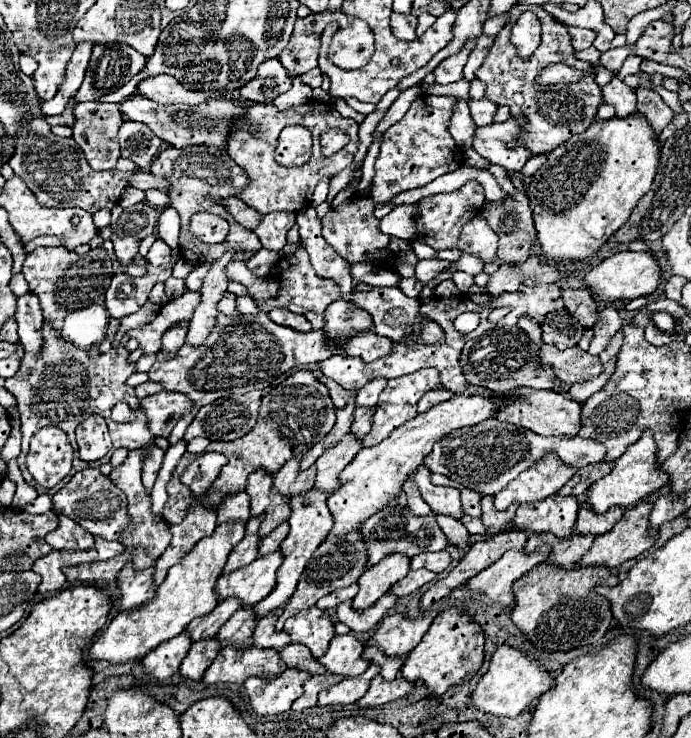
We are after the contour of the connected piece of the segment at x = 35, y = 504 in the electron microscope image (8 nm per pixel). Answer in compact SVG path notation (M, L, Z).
M38 495L34 501L30 501L30 503L24 507L24 511L26 511L26 513L34 513L34 515L52 511L52 507L50 507L50 495Z

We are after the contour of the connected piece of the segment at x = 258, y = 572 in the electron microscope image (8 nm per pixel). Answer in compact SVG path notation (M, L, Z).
M274 551L270 555L258 557L250 565L244 565L232 573L224 573L216 585L220 601L228 599L230 595L238 595L244 605L256 605L274 589L276 571L282 561L284 555L280 551Z

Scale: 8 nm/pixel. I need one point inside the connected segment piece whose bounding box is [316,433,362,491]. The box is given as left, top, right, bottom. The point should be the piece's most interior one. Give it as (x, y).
(332, 461)

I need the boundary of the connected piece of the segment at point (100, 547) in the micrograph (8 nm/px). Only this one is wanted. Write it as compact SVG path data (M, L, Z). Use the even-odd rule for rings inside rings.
M96 537L96 543L90 551L84 551L84 561L104 561L110 557L116 557L124 551L124 547L118 541L106 541L102 537Z

